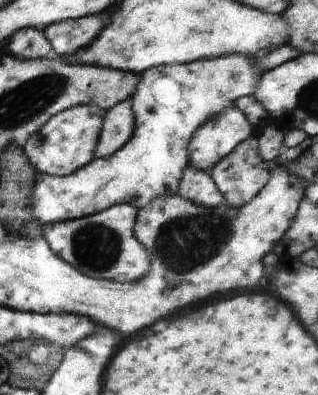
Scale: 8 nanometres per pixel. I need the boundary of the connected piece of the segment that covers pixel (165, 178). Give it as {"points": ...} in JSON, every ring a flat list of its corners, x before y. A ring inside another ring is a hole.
{"points":[[241,54,217,56,216,58,211,59,198,59,192,61,191,63,173,64,172,66,155,66,150,67,143,73,140,73,139,81,136,83,136,90,131,96,132,110,135,112,135,127,132,136,130,137,130,140,111,157,98,158,95,156,86,166,79,168,75,173,63,177,59,177,56,175,37,174,35,184,30,190,31,194,28,195,28,198,31,200,31,219,35,219,41,224,45,225,46,223,53,223,56,221,87,217,102,212,104,209,110,208,111,206,122,203,128,203,132,206,135,206,137,209,141,209,144,208,147,204,150,204,150,202,152,202,154,199,157,199,158,197,176,195,181,178,183,177,184,169,189,165,188,145,190,144,192,135,195,133,195,130,198,129,199,126,202,126,205,122,208,122,208,119,217,117,220,113,223,112,224,109,234,107,235,100,238,100,238,98,246,95,254,95,255,90,259,85,261,76,264,73,265,72,261,71,261,64,257,63,256,55]]}

